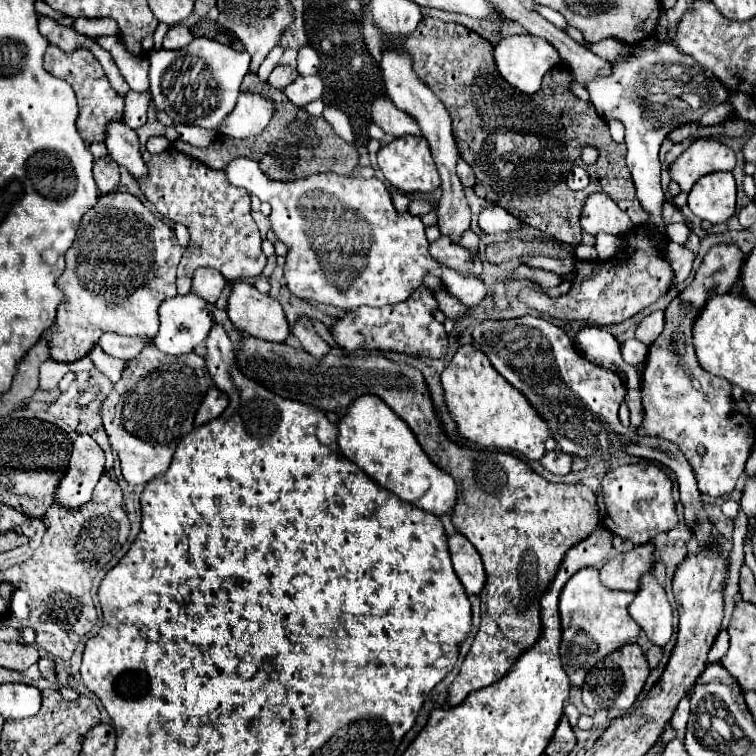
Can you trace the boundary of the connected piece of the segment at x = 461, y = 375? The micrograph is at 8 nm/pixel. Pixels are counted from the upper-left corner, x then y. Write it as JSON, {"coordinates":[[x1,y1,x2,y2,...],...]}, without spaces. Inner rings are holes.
{"coordinates":[[462,346,454,354,448,368,442,372,442,386,446,392,448,410,454,414,458,432,480,446,496,446,504,452,516,454,520,458,538,460,544,456,544,442,550,436,548,424,532,406,524,394,520,394,510,382,504,382,496,368,490,366,482,350,474,346]]}

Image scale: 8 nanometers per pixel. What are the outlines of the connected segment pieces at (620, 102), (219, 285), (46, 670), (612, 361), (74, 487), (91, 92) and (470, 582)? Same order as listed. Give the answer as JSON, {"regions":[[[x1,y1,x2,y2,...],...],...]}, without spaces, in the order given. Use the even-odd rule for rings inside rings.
{"regions":[[[658,42,656,46,652,46,652,50,632,50,624,56,618,56,616,60,612,60,610,66,612,66,612,72,608,76,596,76,594,80,590,80,586,84,586,90,590,94,590,102,594,104,600,118,620,120,624,124,626,148,628,148,626,164,632,172,638,200,650,212,648,224,652,226,652,230,658,232,658,236,664,236,666,230,664,230,664,220,660,214,662,204,664,204,664,192,660,186,660,160,658,160,660,144,668,136,668,132,672,132,674,128,678,128,682,124,696,122,712,106,726,102,732,92,724,90,724,86,720,86,720,80,710,70,704,70,704,66,700,66,694,58,688,58,688,54,676,50,676,46,672,42]],[[200,268,194,272,192,278,192,292,202,296,206,302,213,304,222,293,222,288,226,286,224,276,218,270,212,268]],[[40,658,40,660,38,660,38,668,40,668,40,672,42,672,42,676,44,676,46,680,50,680,50,682,54,682,54,680,56,680,54,662,52,662,50,658]],[[586,326,582,328,582,332,578,332,576,340,580,344,582,356,588,358,592,364,620,372,620,378,624,378,628,390,640,388,638,368,624,362,620,342,604,326]],[[78,434,74,440,68,472,56,488,54,504,70,510,80,508,92,498,98,474,104,474,104,450,90,434]],[[48,46,46,54,44,54,44,68,46,72,50,72,56,78,66,80,78,98,78,106,80,106,80,118,78,118,78,130,82,134,84,140,96,140,96,142,104,142,104,130,108,128,108,122,116,122,122,120,124,114,124,98,110,86,100,62,94,58,94,54,88,48,80,48,80,50,72,50,72,52,64,52,58,46]],[[456,532,448,538,450,544,450,556,452,556,452,564,454,564,454,572,460,578,460,582,464,584,468,594,480,594,484,584,486,584,486,572,480,560,480,554,476,552,476,548,470,544,470,540]]]}

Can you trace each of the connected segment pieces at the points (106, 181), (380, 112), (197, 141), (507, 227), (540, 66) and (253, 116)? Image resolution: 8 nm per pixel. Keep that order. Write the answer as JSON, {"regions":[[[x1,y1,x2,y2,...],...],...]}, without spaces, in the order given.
{"regions":[[[102,158,102,160,94,160,94,180,100,188,102,194,114,192,118,182,120,182,120,172,118,172,118,164,112,158]],[[382,96,378,100,374,100,372,104,372,120,374,124,378,124,386,134,390,136,406,136,406,134,412,134,412,136,420,136,420,128,418,128,418,122,408,116,406,112,398,110,392,100,388,96]],[[176,124,176,132,178,132,178,138,182,142,188,142,188,144,198,146,198,148,209,146,218,135,217,132,200,126,180,126,180,124]],[[488,204,480,214,480,228,488,234,502,234,502,232,514,232,522,226,518,218,508,214,504,208]],[[516,34,516,36,506,36,496,44,494,50,494,58,496,58,496,68,500,72,500,76,510,84,510,86,520,86,520,92,524,94,534,94,540,90,540,82,542,76,554,68,554,64,558,62,558,52,556,48,538,36,532,34]],[[242,92,236,110,222,122,220,132,232,138,248,138,260,134,272,120,276,106,270,98,256,92]]]}

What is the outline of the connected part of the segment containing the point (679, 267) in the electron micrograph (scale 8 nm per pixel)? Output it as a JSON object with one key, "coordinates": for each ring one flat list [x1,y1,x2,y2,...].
{"coordinates":[[670,242,668,244,668,250,666,250,666,260,670,262,670,266,674,268,676,272,676,278,674,278,674,284,672,286,678,286,680,282,684,282,690,272,692,272,692,264,694,264,694,252,682,244,676,244,676,242]]}

